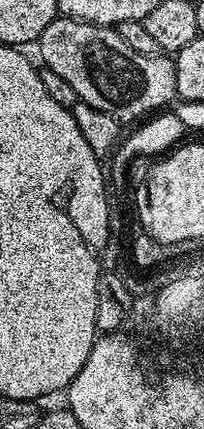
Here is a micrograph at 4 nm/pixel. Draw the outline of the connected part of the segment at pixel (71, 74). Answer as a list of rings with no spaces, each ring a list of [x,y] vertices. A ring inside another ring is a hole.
[[[56,17],[50,24],[50,28],[46,28],[46,32],[42,32],[38,43],[40,58],[44,61],[43,65],[49,70],[58,72],[58,76],[62,76],[62,80],[66,80],[66,84],[70,84],[70,88],[74,88],[79,101],[85,102],[86,99],[92,98],[92,102],[96,102],[96,108],[107,114],[111,110],[120,110],[121,120],[130,120],[130,118],[140,120],[151,115],[153,113],[152,98],[156,98],[156,102],[161,108],[167,107],[168,101],[177,97],[176,63],[168,56],[156,57],[156,94],[152,94],[152,90],[148,90],[148,94],[130,97],[125,106],[117,107],[108,106],[108,102],[112,102],[112,98],[108,98],[108,94],[96,94],[96,90],[92,90],[92,78],[88,78],[88,62],[80,62],[80,58],[84,58],[84,46],[96,46],[96,42],[112,42],[112,38],[104,38],[108,29],[107,26],[92,26],[88,22],[78,22],[75,18]],[[88,34],[96,34],[96,38],[88,38]]]

